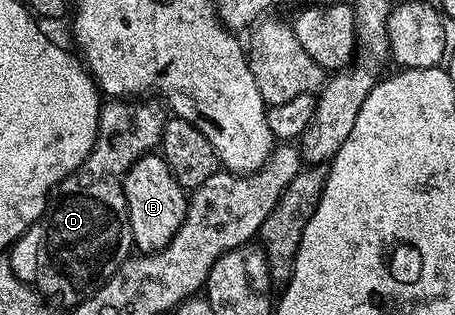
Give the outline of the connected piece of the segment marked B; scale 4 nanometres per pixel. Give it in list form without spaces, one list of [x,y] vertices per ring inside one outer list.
[[[158,152],[145,154],[123,180],[123,194],[129,211],[129,227],[134,248],[139,251],[158,251],[173,239],[187,214],[188,194],[177,183],[173,171]]]

